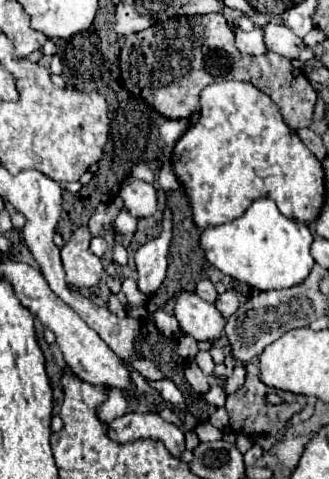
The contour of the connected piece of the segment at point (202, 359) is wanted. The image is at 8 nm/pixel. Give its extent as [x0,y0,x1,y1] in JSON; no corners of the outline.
[195,350,215,376]

